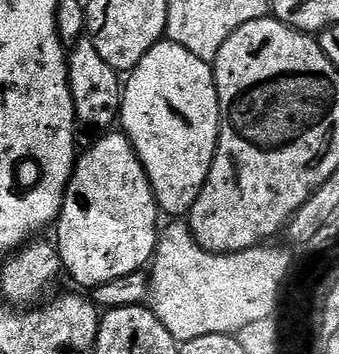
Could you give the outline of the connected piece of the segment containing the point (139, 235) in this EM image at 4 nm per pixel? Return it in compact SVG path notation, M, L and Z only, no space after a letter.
M109 133L99 136L96 142L87 148L88 152L81 154L76 161L76 168L72 171L72 180L68 183L68 188L64 194L64 204L60 210L60 218L54 224L54 232L56 231L56 239L54 238L54 246L60 254L60 266L69 275L74 282L80 287L88 287L87 289L95 289L106 285L110 281L118 281L118 277L126 277L135 271L144 271L151 264L152 257L156 253L156 244L158 236L162 231L162 212L160 206L156 204L154 197L154 189L148 180L146 169L142 165L142 161L138 157L138 153L132 148L132 142L128 136L123 133Z

